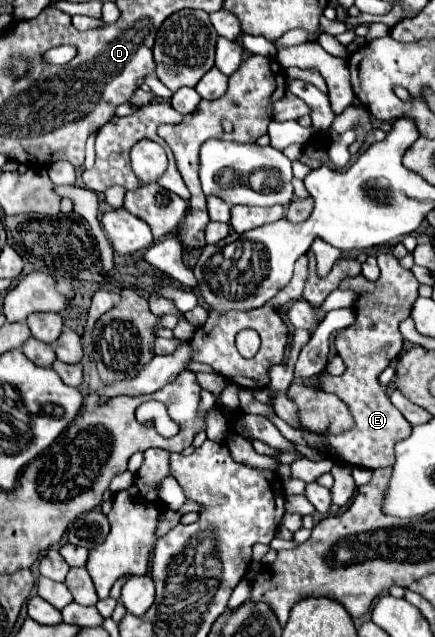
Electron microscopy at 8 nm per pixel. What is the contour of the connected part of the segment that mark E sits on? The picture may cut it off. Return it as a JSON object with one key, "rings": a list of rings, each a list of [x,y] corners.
{"rings":[[[378,255],[378,267],[380,277],[376,281],[368,281],[362,273],[342,281],[340,289],[350,289],[356,293],[352,303],[356,319],[350,327],[338,331],[334,339],[336,351],[346,363],[346,371],[342,377],[320,377],[320,389],[336,393],[350,407],[356,421],[356,427],[342,435],[326,433],[328,443],[334,453],[338,453],[338,461],[366,469],[390,467],[394,463],[394,445],[406,439],[412,429],[386,397],[386,387],[378,385],[376,379],[390,365],[390,361],[402,353],[404,339],[398,327],[410,317],[412,305],[418,299],[418,281],[408,269],[402,269],[398,259],[392,255]]]}

